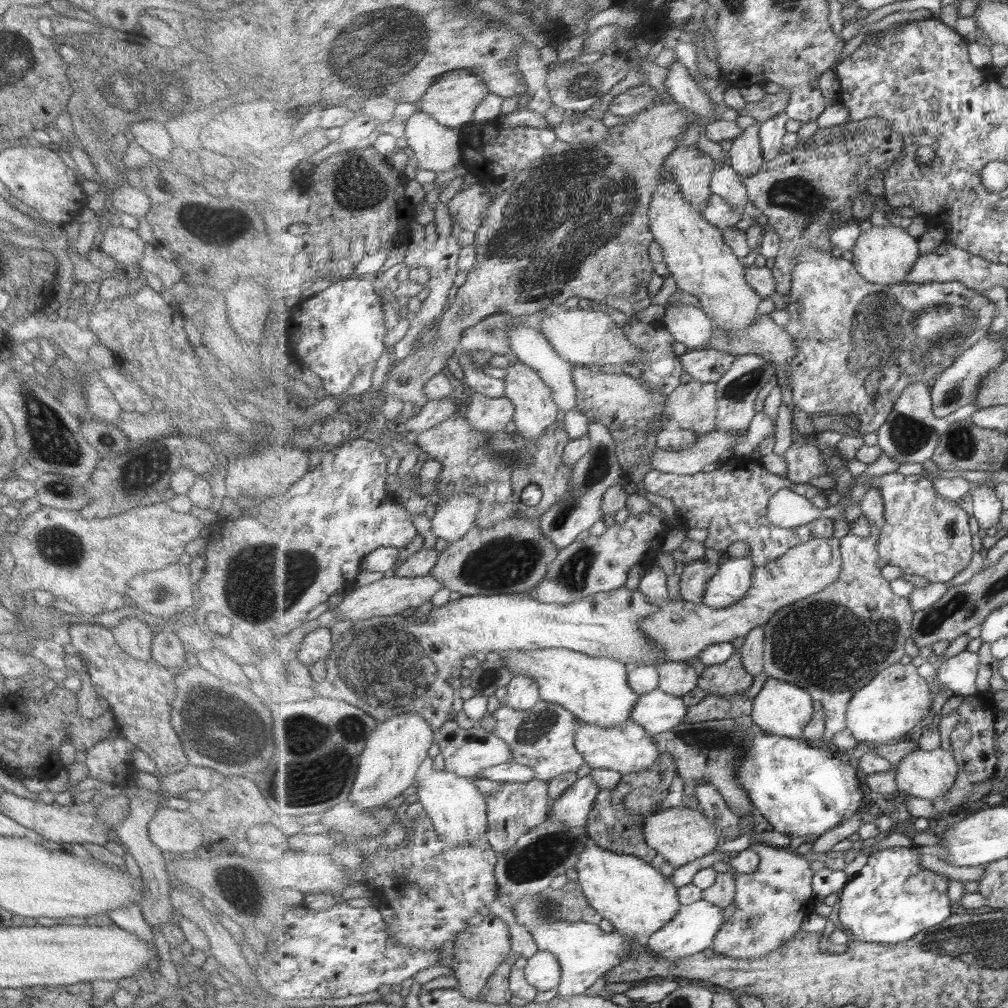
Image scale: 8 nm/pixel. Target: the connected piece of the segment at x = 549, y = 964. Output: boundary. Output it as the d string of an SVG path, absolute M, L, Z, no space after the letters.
M540 950L528 959L526 977L539 992L553 990L561 982L560 962L553 952Z

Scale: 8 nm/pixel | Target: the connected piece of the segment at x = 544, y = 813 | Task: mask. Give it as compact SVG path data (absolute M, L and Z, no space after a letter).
M477 778L476 783L488 804L486 836L498 853L509 852L522 836L548 821L551 805L549 782L535 778L531 782L502 783L488 778Z

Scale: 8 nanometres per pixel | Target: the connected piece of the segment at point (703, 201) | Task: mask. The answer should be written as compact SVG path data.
M698 144L681 145L671 152L663 163L662 170L670 172L672 179L680 186L685 199L695 206L707 206L713 196L710 187L712 174L716 170L715 160L699 150Z

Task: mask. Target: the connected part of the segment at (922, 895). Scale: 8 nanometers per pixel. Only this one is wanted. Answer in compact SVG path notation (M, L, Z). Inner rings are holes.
M917 846L889 847L869 854L867 863L839 894L838 916L849 936L859 942L895 946L911 940L925 929L944 923L958 908L949 898L949 878L921 867Z

